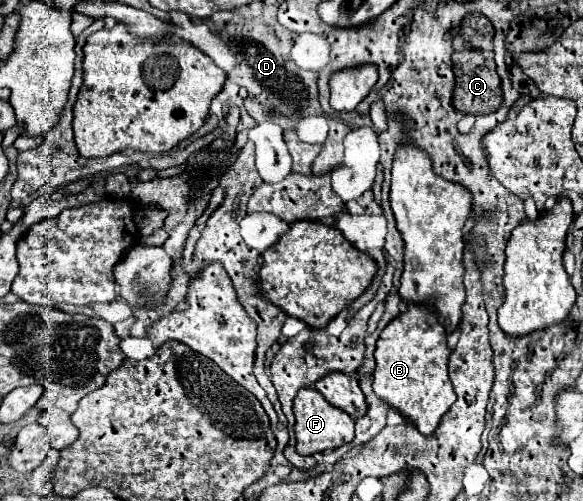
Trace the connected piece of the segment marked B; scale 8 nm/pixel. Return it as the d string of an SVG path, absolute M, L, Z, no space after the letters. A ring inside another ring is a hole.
M407 303L407 309L381 331L377 341L373 391L387 405L397 407L409 417L427 437L433 435L443 413L455 403L455 391L447 375L449 355L451 349L447 347L445 327L439 323L437 313L431 313L431 307L423 303Z

